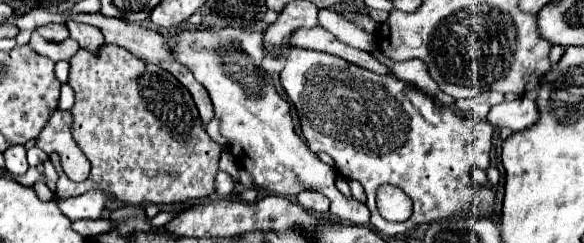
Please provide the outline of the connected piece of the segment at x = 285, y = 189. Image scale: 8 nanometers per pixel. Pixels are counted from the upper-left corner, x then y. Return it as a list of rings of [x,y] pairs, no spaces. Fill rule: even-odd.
[[[224,27],[218,31],[180,31],[170,37],[176,59],[208,89],[216,117],[222,119],[220,133],[230,141],[230,151],[238,163],[252,173],[254,185],[276,195],[298,195],[300,191],[320,191],[330,199],[330,215],[352,225],[368,225],[370,209],[354,197],[342,195],[334,181],[336,171],[322,163],[306,143],[294,133],[290,105],[266,81],[258,63],[264,57],[262,35],[248,35],[242,29]]]

